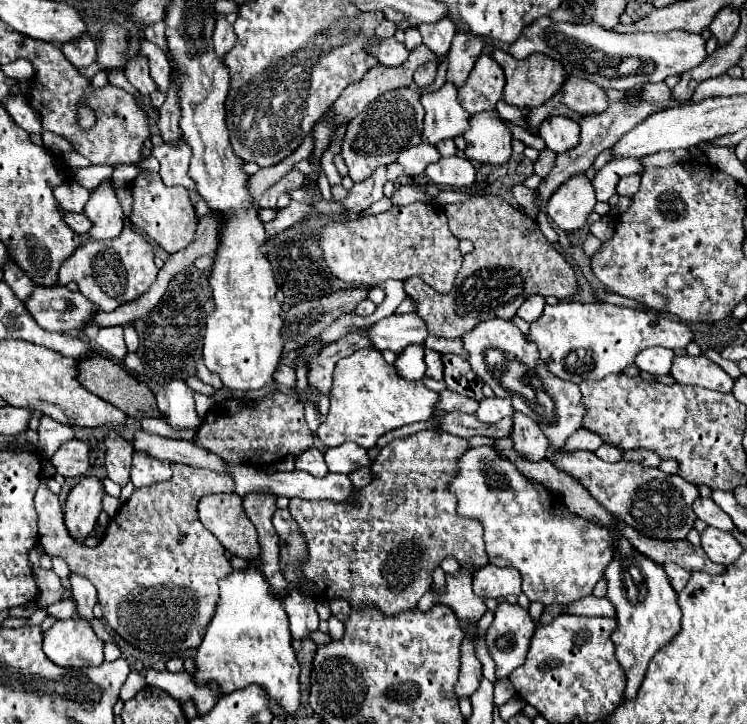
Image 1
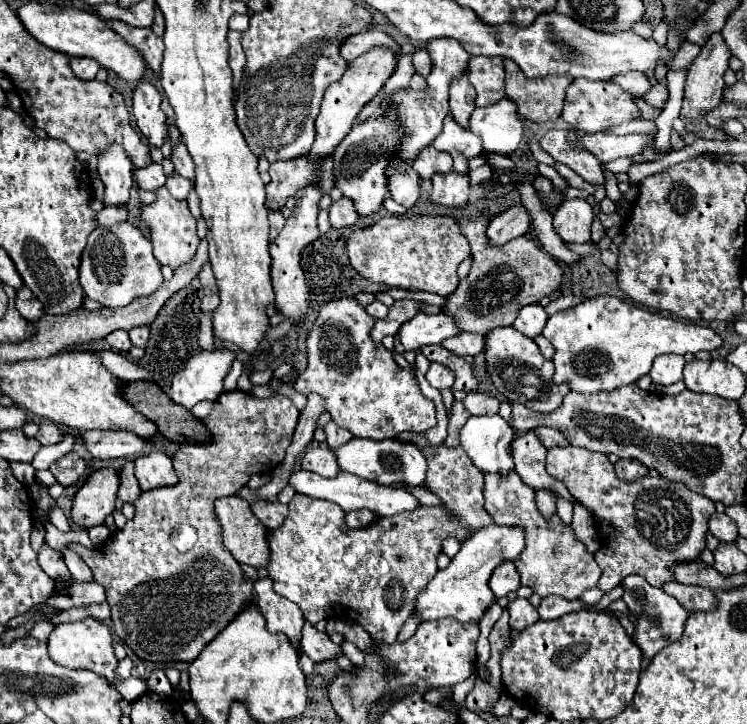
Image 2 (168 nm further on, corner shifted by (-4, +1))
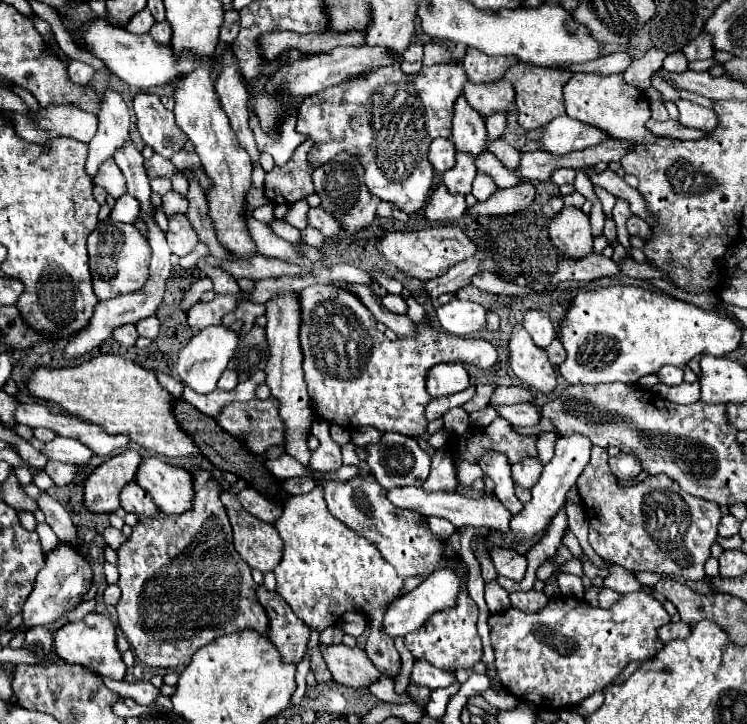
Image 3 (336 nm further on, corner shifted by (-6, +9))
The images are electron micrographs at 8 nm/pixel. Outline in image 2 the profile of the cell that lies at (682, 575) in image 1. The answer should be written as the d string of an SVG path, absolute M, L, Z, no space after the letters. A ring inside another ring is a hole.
M667 582L663 586L663 590L677 598L679 604L689 612L689 614L695 614L695 612L713 612L717 608L717 598L715 598L715 592L709 590L709 588L701 588L701 586L687 586L687 584L681 584L681 582Z

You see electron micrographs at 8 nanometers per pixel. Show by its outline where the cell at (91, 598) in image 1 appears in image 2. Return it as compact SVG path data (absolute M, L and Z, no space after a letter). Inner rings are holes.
M67 544L63 546L61 554L63 554L63 560L65 560L65 564L67 564L67 568L69 568L73 580L77 580L77 582L89 582L89 580L93 580L91 568L89 568L89 566L81 560L81 556L79 556L77 552L73 552Z

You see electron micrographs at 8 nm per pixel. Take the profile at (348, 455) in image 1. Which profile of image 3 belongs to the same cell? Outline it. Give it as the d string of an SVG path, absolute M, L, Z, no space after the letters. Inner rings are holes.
M385 432L379 442L375 444L365 444L363 446L367 458L365 462L369 464L375 480L383 488L397 488L397 486L421 486L425 478L429 476L429 464L431 456L419 448L417 440L399 432Z

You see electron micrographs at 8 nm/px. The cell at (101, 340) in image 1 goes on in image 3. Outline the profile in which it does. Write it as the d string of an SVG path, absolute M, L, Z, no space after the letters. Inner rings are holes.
M123 324L123 326L117 326L113 330L113 338L123 344L123 346L133 346L135 340L137 340L137 330L135 330L135 324Z

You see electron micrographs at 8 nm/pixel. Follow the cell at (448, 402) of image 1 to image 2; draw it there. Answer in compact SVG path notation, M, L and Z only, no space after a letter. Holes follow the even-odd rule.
M469 392L463 402L473 416L493 416L499 412L499 404L501 404L499 398L479 392Z

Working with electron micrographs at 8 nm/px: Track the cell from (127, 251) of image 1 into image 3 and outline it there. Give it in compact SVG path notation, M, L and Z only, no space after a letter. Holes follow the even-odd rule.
M111 220L99 222L97 228L87 236L87 250L93 276L93 290L99 300L131 294L135 290L141 290L143 282L149 280L151 248L133 224L119 224Z

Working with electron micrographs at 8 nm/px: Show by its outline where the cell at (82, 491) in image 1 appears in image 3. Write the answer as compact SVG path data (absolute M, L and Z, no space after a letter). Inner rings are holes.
M125 450L101 466L85 480L85 506L93 514L111 514L119 508L119 492L127 480L135 478L141 456L135 450Z

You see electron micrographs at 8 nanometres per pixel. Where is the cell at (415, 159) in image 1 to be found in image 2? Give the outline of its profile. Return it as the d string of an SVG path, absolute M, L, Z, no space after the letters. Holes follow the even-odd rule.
M433 146L423 148L421 154L417 156L417 160L413 162L415 172L425 180L429 180L433 174L451 172L451 166L453 166L453 158L449 158L449 154L445 154L445 152L435 150Z

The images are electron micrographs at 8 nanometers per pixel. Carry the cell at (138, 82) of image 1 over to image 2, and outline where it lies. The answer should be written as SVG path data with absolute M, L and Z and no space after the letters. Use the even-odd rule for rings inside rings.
M139 82L133 92L133 116L139 132L147 138L149 146L161 148L169 138L167 118L159 108L161 94L151 82Z

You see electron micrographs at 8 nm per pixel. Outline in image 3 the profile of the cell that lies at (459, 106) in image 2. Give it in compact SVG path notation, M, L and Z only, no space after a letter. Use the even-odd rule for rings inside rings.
M461 94L455 102L455 116L453 116L453 136L457 150L469 152L473 156L479 156L485 150L485 120L467 106L465 96Z

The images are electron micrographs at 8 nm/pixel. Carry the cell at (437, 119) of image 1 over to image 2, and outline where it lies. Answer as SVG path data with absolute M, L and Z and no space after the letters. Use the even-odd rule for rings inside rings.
M451 116L445 118L443 132L435 138L433 146L437 150L445 150L453 156L453 162L455 162L453 172L457 172L457 174L469 174L467 162L483 152L481 138L477 138L473 132L457 126L457 122L453 122Z

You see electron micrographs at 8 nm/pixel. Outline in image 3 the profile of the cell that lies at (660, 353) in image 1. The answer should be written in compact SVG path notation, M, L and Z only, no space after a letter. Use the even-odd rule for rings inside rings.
M665 364L659 372L657 372L659 380L669 384L669 386L675 386L675 384L681 384L683 382L683 370L679 366L673 366L673 364Z

